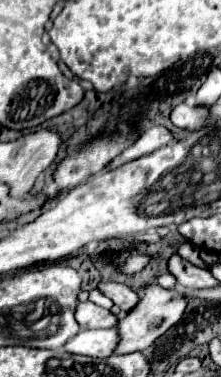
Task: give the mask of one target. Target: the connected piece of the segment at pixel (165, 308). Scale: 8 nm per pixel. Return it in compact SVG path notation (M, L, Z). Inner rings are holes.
M149 284L143 292L141 302L123 318L119 320L119 334L121 334L121 342L117 346L117 352L121 354L129 354L129 352L139 352L145 350L147 346L151 346L161 334L165 334L171 326L175 326L175 322L181 320L185 308L187 308L187 296L183 292L179 292L177 288L161 288L159 284Z

